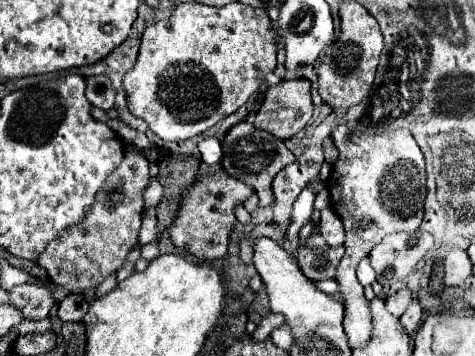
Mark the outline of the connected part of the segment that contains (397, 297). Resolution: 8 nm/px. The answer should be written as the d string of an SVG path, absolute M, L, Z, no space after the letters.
M402 289L402 291L398 291L398 293L386 297L386 309L388 309L392 315L402 317L402 313L406 311L406 307L408 307L410 301L412 301L410 289Z

